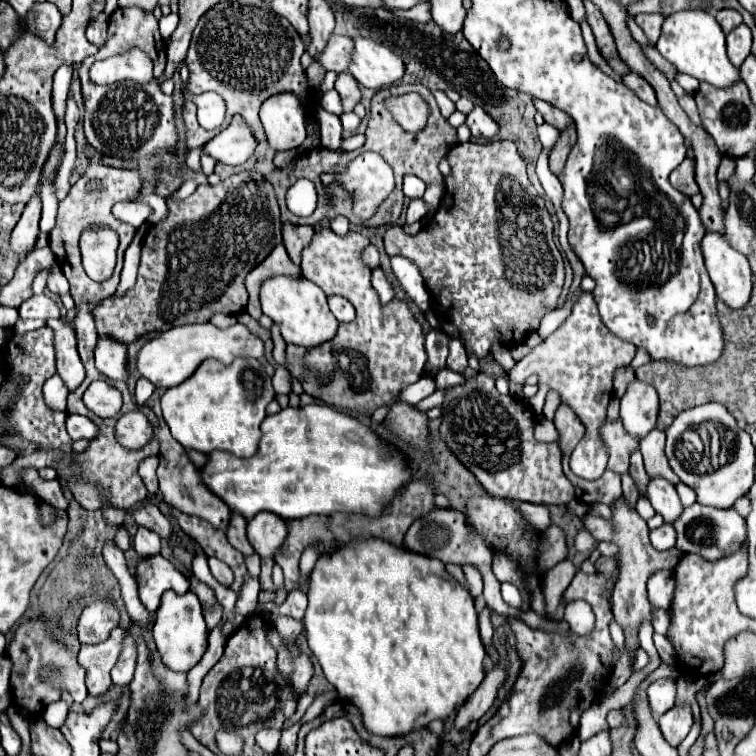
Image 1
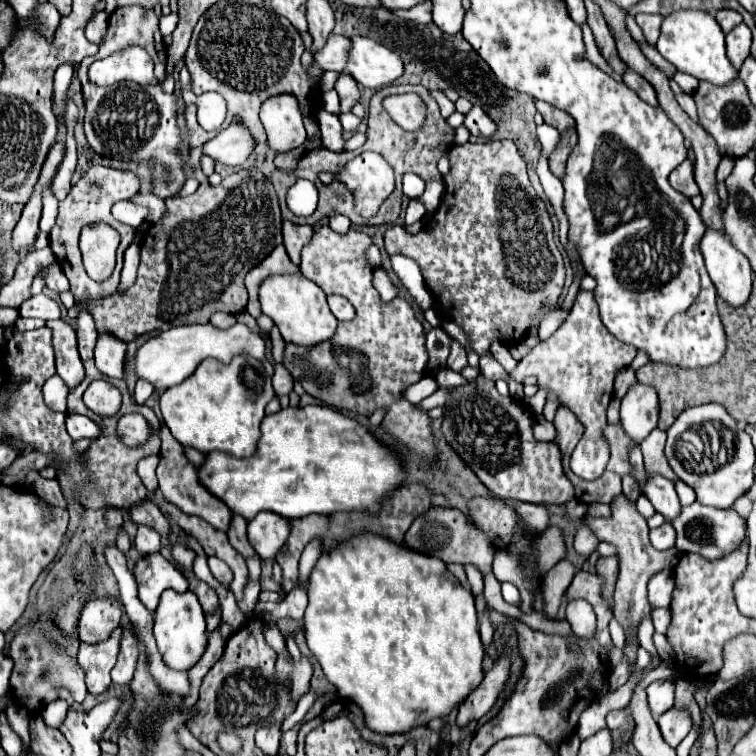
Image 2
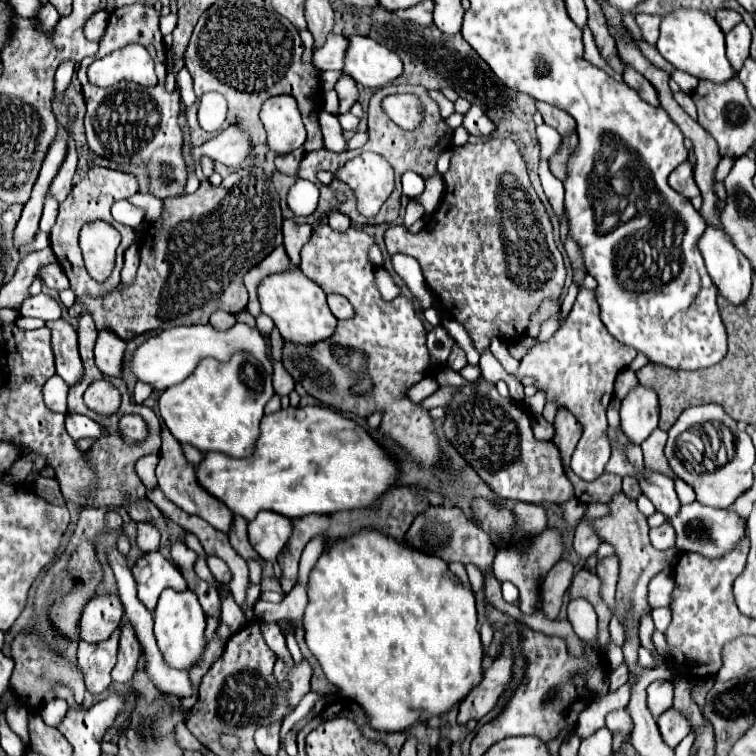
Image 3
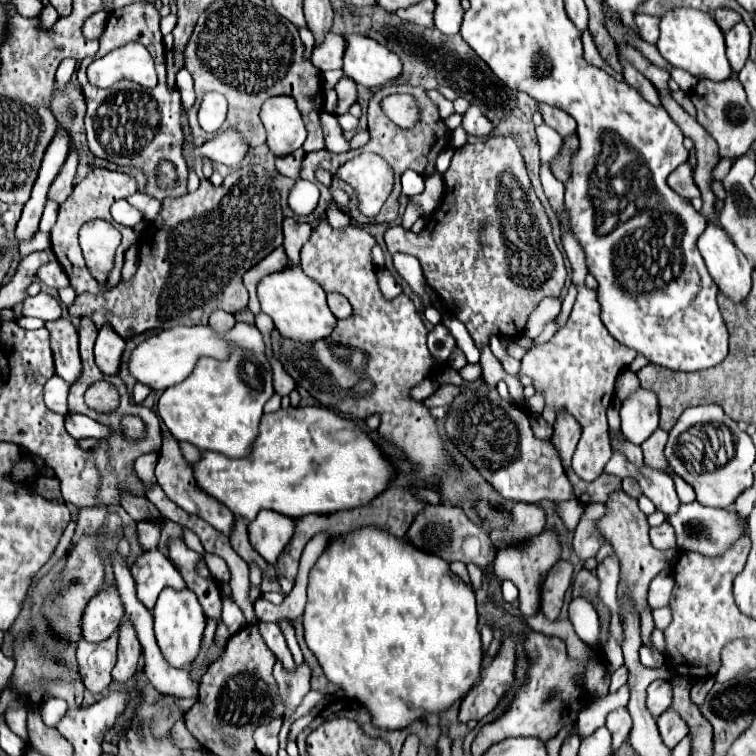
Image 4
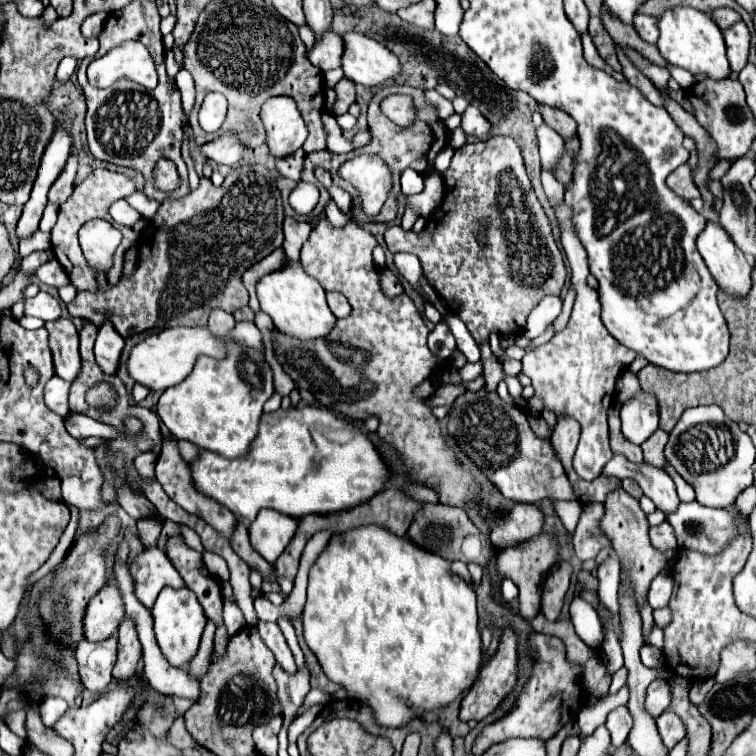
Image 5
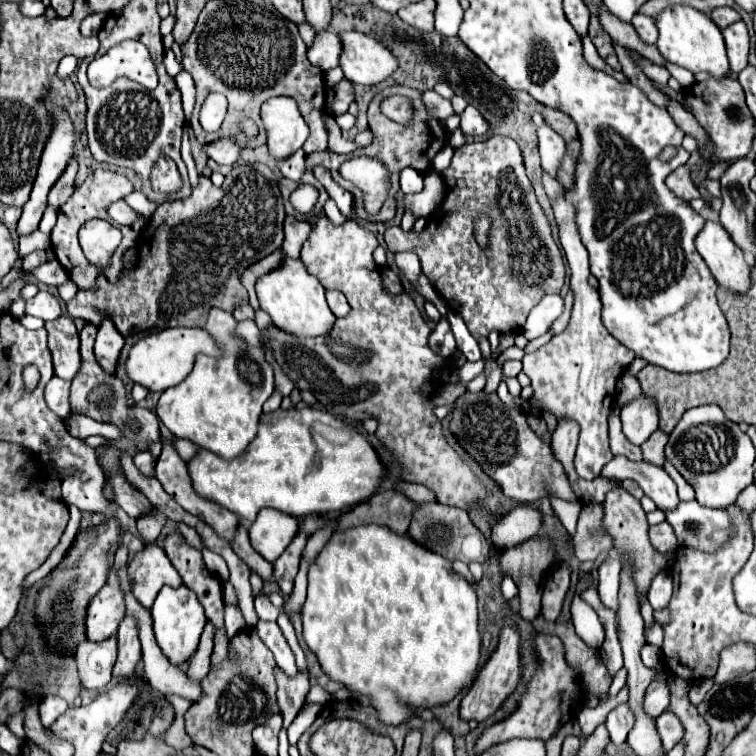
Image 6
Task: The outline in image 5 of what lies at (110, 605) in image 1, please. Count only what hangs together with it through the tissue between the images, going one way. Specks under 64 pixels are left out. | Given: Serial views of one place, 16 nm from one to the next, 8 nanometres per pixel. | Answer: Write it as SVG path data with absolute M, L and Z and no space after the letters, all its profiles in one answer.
M116 578L102 588L90 602L84 614L84 638L88 642L102 642L112 636L124 618L124 602L118 592Z

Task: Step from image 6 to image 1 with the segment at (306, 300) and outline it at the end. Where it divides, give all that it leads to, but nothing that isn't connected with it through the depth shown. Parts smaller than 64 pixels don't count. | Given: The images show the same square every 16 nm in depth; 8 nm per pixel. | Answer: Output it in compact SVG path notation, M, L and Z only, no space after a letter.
M274 276L274 278L266 280L260 290L260 302L262 302L262 312L280 324L280 332L282 332L282 338L286 340L286 344L316 348L316 346L332 340L332 336L336 336L338 320L328 310L324 290L302 276L298 276L298 278Z

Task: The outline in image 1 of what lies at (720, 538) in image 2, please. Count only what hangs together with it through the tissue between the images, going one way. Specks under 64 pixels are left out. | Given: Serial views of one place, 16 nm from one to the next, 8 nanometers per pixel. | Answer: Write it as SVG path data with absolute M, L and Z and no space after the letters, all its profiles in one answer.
M692 504L690 508L684 508L682 516L674 522L674 528L678 532L678 544L682 552L688 554L698 554L706 560L720 560L724 556L730 556L732 552L738 552L742 544L746 542L746 530L744 530L744 518L734 510L720 510L712 506L702 506L702 504Z

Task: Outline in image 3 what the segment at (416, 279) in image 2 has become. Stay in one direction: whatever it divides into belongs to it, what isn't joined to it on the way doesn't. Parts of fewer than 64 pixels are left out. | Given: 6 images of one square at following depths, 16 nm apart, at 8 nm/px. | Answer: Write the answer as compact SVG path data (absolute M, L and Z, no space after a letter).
M394 254L392 256L392 266L394 266L394 272L402 278L402 282L408 286L410 294L420 302L422 310L430 308L432 306L432 294L428 292L426 284L424 284L424 278L422 278L422 270L420 266L416 264L416 260L404 256L404 254Z

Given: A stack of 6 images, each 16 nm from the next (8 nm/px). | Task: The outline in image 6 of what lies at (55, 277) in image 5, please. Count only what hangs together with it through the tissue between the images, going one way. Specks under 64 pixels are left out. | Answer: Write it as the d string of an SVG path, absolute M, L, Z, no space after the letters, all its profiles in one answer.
M58 260L42 264L40 268L36 268L36 272L32 272L32 276L46 286L62 286L68 280L68 274Z

